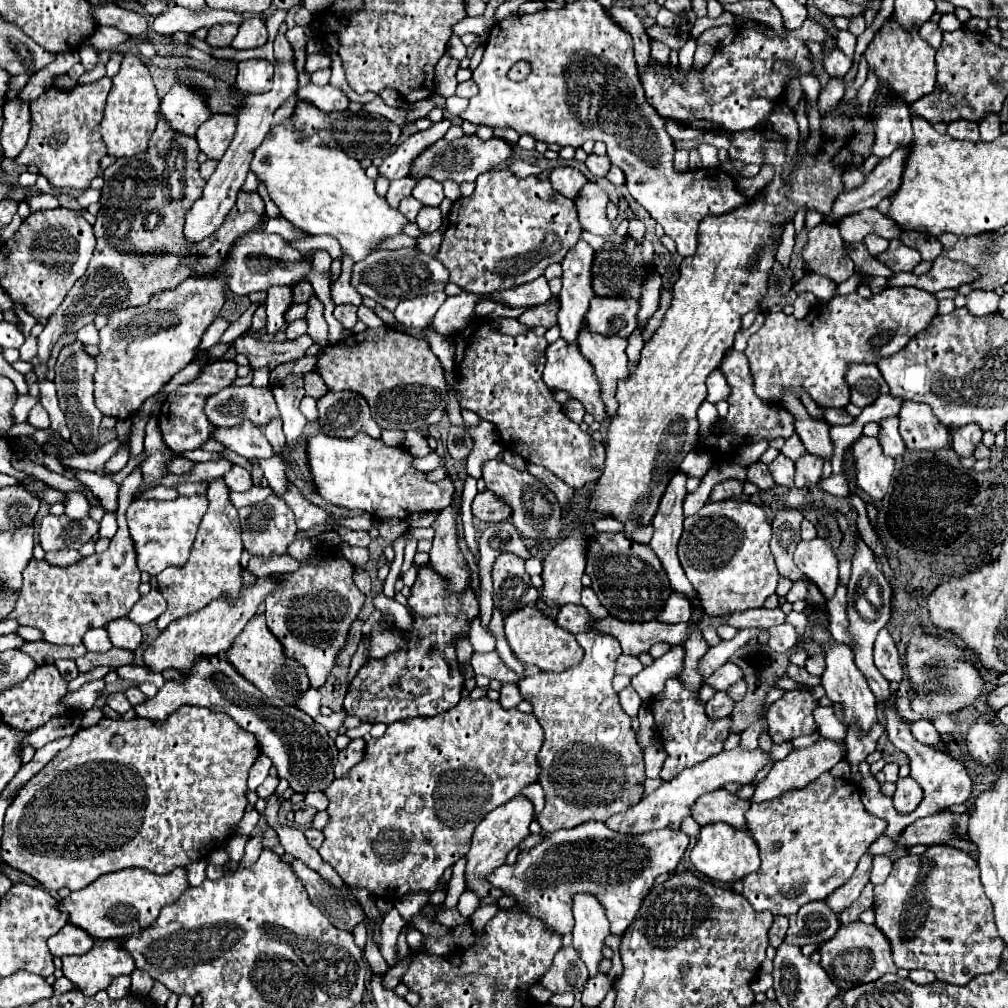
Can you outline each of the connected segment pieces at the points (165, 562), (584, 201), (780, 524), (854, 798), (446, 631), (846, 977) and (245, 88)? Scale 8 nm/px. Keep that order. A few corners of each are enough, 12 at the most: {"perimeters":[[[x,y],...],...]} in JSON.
{"perimeters":[[[204,494],[134,500],[126,512],[138,568],[184,566]],[[588,182],[573,201],[582,228],[622,248],[606,218],[606,192]],[[780,508],[772,520],[770,548],[778,572],[804,578],[792,554],[804,520],[798,508]],[[830,772],[746,812],[742,894],[790,916],[886,830]],[[420,566],[408,650],[366,660],[344,710],[372,724],[458,704],[454,640],[480,608],[472,584]],[[840,924],[820,966],[842,990],[898,972],[876,924]],[[268,60],[238,64],[236,88],[260,94],[272,88]]]}

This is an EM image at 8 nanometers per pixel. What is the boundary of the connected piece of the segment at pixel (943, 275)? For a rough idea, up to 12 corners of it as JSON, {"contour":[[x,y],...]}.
{"contour":[[938,256],[928,274],[898,272],[888,286],[926,292],[958,288],[978,276],[968,264]]}

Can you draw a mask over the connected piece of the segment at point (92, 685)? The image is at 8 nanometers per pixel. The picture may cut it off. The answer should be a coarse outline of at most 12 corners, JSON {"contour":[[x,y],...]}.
{"contour":[[102,680],[88,682],[82,690],[66,694],[64,706],[92,708],[104,686]]}

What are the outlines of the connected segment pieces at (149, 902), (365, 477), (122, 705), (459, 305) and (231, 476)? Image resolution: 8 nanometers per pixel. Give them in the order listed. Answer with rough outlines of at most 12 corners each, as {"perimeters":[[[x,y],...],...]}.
{"perimeters":[[[120,870],[60,900],[96,940],[152,926],[186,888],[164,876]],[[310,436],[320,496],[404,520],[452,504],[402,446]],[[120,692],[106,694],[106,704],[118,714],[132,706]],[[462,290],[448,296],[432,320],[438,334],[452,336],[474,320],[486,298]],[[240,466],[224,474],[226,486],[234,492],[252,488],[250,474]]]}

